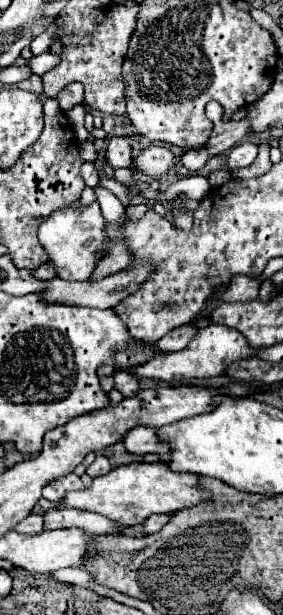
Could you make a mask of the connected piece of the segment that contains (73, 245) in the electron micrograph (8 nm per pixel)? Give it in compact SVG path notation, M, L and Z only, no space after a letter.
M80 201L74 207L64 207L52 211L38 225L38 241L44 247L48 261L56 267L56 275L64 281L88 281L94 271L94 253L104 245L104 219L99 204L82 205Z

